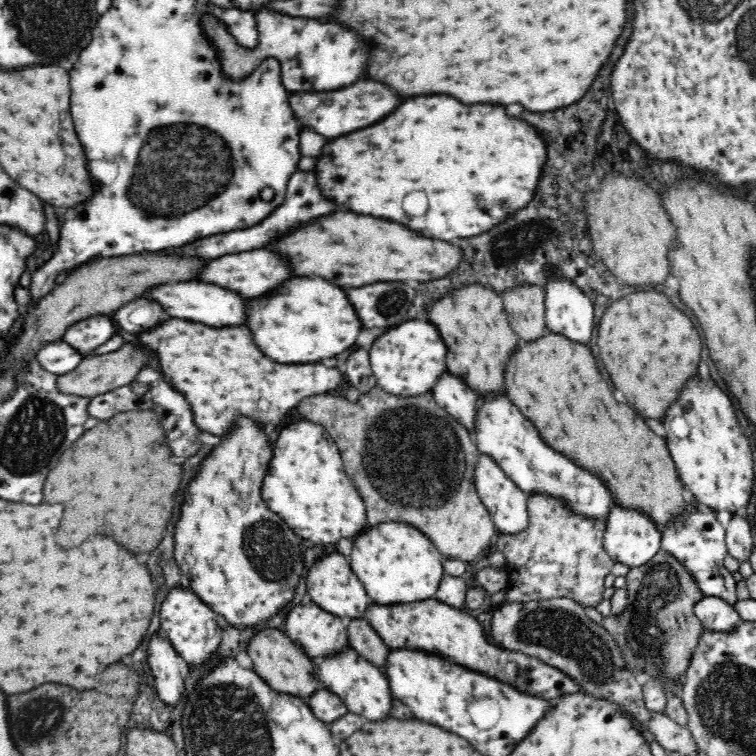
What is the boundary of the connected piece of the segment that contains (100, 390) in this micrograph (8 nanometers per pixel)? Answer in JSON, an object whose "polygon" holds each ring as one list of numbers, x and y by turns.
{"polygon":[[122,342,118,350,92,357,84,357,72,372,58,376,56,382,60,392,66,394,70,393,83,397,98,396,128,386,131,382,134,382,134,378,136,378,136,374,140,374,140,370,144,370,152,364,152,360,154,360,154,354,146,348,142,348,140,344]]}

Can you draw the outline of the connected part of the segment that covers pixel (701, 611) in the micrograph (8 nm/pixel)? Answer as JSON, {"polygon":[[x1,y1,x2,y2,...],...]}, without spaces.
{"polygon":[[704,596,694,606,694,612,708,632,730,634,743,622,731,604,715,596]]}

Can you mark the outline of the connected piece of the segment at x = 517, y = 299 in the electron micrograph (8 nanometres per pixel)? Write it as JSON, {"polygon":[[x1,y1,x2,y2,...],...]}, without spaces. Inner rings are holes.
{"polygon":[[536,286,508,288,508,292,504,292,502,298,511,329,516,332,519,339,536,342,548,336,549,330,545,319,545,289]]}

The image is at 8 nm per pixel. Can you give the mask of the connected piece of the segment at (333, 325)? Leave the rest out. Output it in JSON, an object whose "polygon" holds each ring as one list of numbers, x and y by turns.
{"polygon":[[296,278,270,294,272,296,252,300,248,324,254,332,254,340,260,346,260,350,282,364,318,364,326,358,338,357,344,350,348,354,348,348,356,346,358,336,364,330,346,292,322,278]]}

